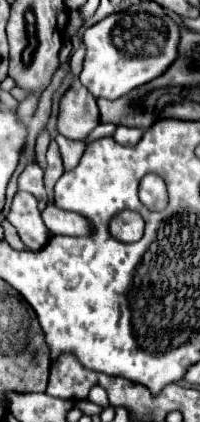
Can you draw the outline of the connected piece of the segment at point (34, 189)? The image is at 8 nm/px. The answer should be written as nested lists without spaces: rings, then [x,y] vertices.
[[[31,164],[23,170],[23,174],[19,176],[19,190],[31,192],[37,200],[47,200],[47,192],[43,190],[43,170],[37,164]]]

